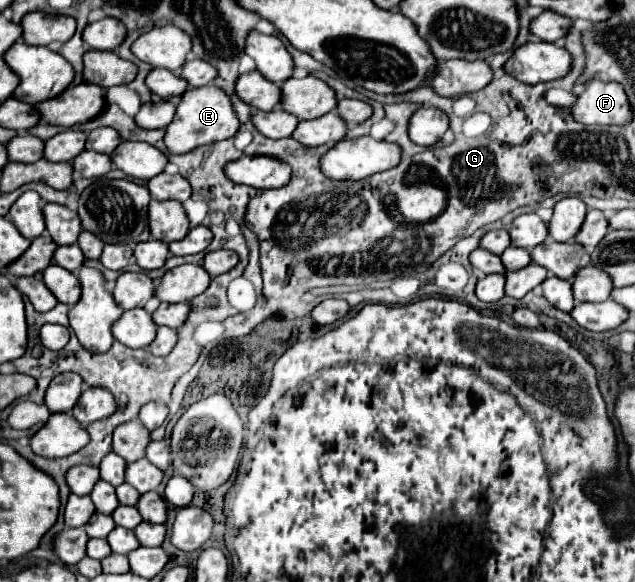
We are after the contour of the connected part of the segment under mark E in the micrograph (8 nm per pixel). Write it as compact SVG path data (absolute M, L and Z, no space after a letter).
M214 84L200 86L200 88L188 88L178 100L176 116L166 128L164 142L172 154L184 154L202 144L232 138L238 132L238 126L240 126L240 120L232 108L230 96L224 90L220 90Z

